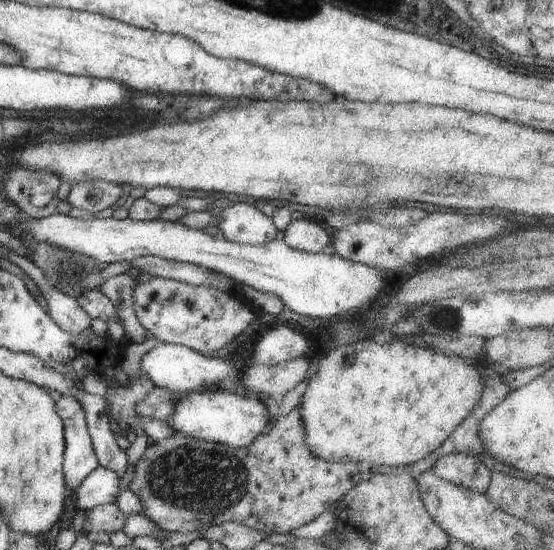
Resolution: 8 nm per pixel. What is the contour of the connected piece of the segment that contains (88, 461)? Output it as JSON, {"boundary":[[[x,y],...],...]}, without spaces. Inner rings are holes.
{"boundary":[[[70,396],[59,397],[55,412],[61,419],[65,441],[62,473],[64,485],[77,491],[81,481],[98,466],[92,442],[86,429],[83,407]]]}

